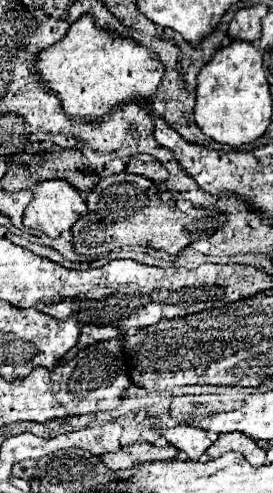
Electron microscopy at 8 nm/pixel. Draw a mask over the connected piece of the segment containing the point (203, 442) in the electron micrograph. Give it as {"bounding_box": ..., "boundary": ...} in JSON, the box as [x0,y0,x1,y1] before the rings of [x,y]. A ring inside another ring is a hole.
{"bounding_box":[162,425,210,459],"boundary":[[[176,425],[162,433],[170,445],[188,455],[188,459],[198,459],[210,445],[210,437],[204,429],[192,425]]]}

